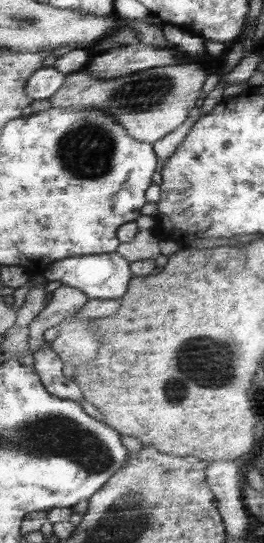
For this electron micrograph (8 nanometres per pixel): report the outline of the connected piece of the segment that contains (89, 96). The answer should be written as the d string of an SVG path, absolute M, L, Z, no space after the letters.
M190 60L178 65L126 74L111 80L97 78L90 68L86 68L71 74L68 82L52 98L52 102L54 108L103 109L110 116L118 118L118 124L124 126L132 138L155 145L170 133L178 131L188 121L190 113L198 107L208 74L205 64Z

